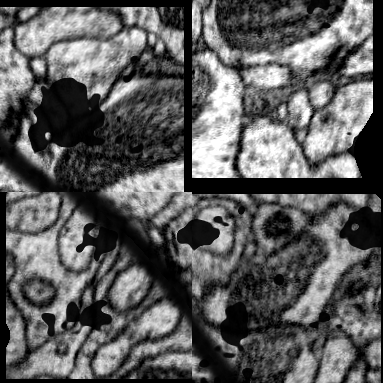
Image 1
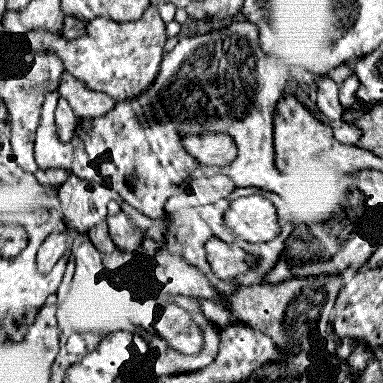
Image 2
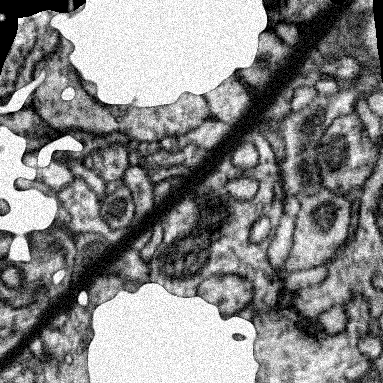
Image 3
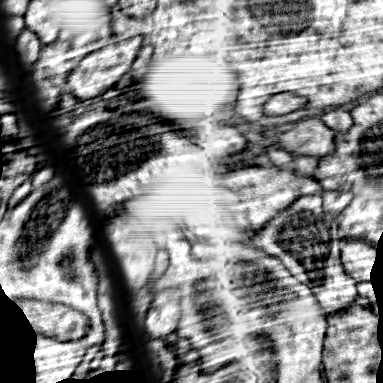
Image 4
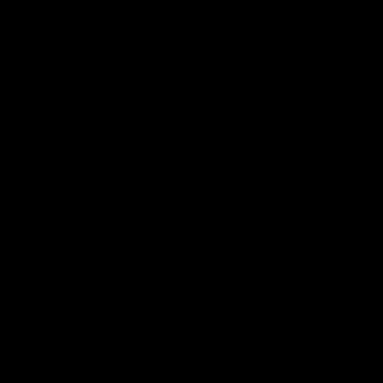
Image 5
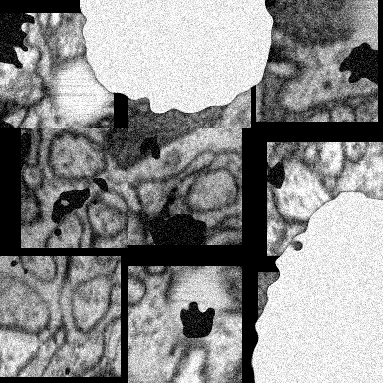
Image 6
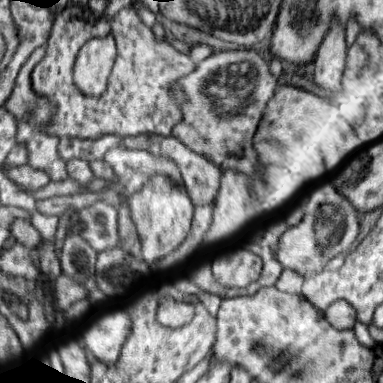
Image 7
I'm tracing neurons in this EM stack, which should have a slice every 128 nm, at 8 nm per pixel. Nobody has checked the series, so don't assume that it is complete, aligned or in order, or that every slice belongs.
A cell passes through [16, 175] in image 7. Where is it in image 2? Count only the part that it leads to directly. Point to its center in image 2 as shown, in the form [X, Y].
[132, 147]

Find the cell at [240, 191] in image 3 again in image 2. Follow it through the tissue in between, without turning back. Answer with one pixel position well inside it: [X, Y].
[226, 260]

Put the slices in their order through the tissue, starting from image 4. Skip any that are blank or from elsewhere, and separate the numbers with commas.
4, 6, 1, 2, 7, 3

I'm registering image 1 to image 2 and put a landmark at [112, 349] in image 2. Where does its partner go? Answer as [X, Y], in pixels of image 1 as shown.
[142, 323]

